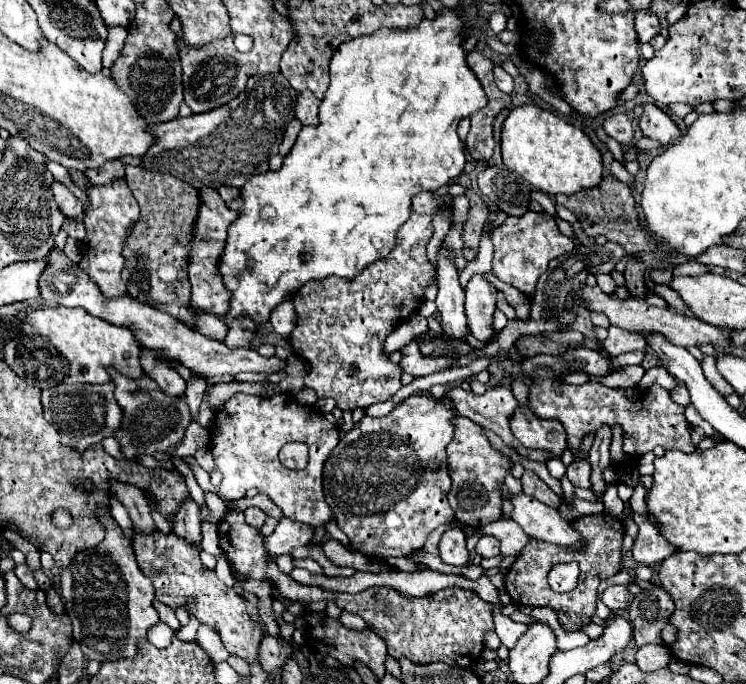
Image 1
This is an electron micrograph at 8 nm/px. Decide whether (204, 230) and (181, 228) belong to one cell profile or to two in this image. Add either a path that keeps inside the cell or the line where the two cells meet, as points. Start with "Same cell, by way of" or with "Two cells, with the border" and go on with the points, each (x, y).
Two cells, with the border (198, 190), (200, 205), (192, 237), (189, 241), (188, 256), (188, 280), (191, 284), (190, 302), (192, 308), (197, 310)

